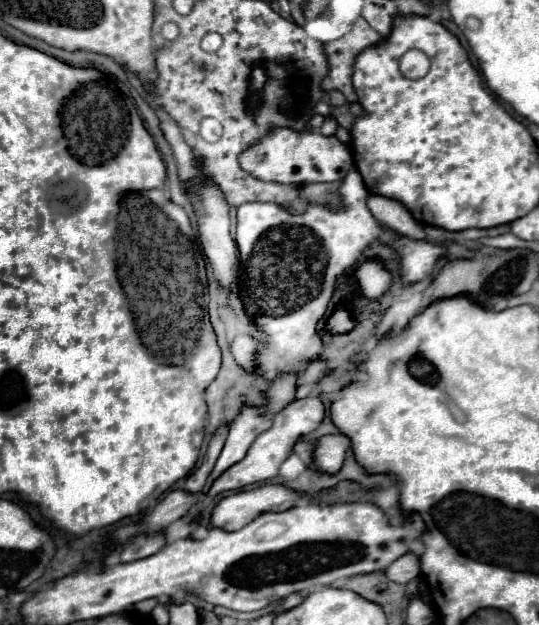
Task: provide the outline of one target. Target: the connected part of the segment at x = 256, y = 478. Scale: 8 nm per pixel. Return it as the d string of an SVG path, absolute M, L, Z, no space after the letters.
M308 396L304 400L296 400L290 406L286 406L282 412L276 414L276 422L272 422L272 426L254 440L246 458L242 462L238 462L238 466L232 466L230 470L226 470L226 474L222 474L222 478L218 478L218 482L214 482L210 496L216 496L226 490L240 490L248 484L256 484L256 482L264 482L268 478L274 478L278 474L280 464L292 454L294 444L302 436L314 432L320 426L320 422L324 420L324 414L326 414L326 410L324 410L324 404L318 396Z

